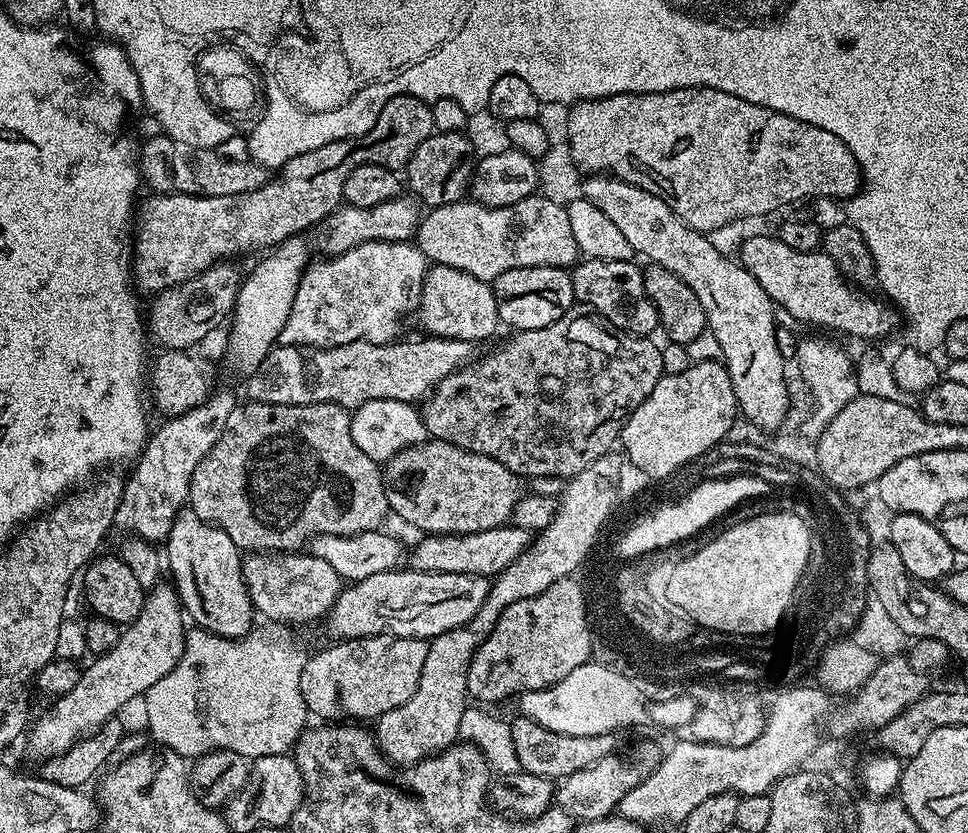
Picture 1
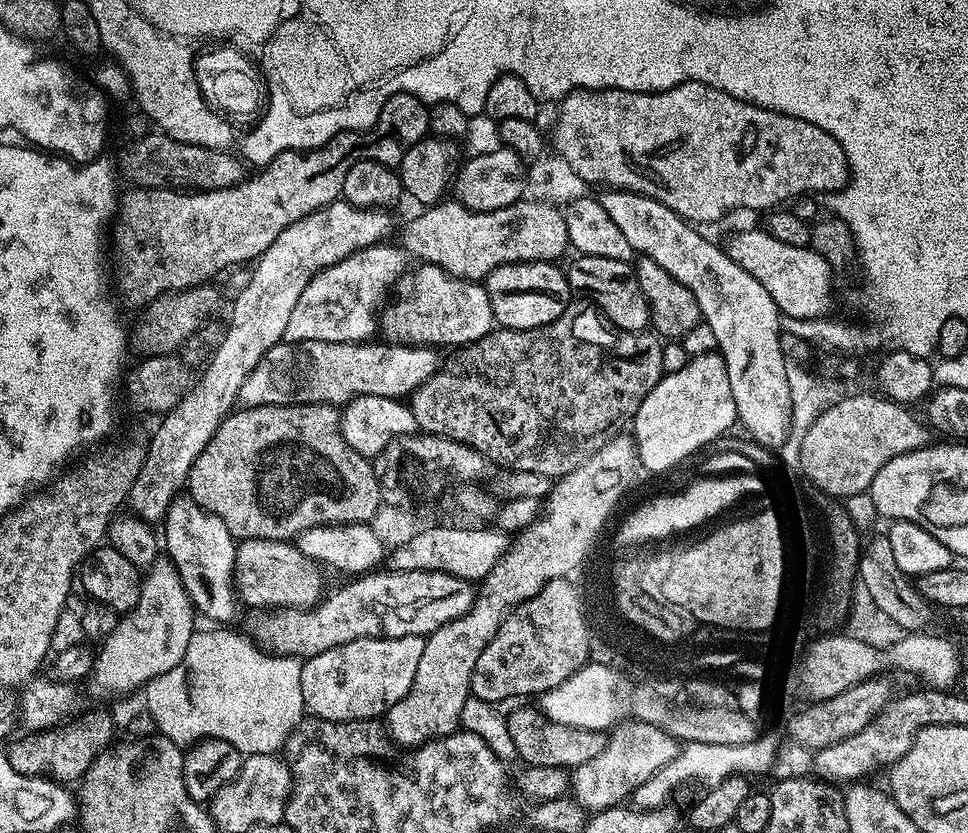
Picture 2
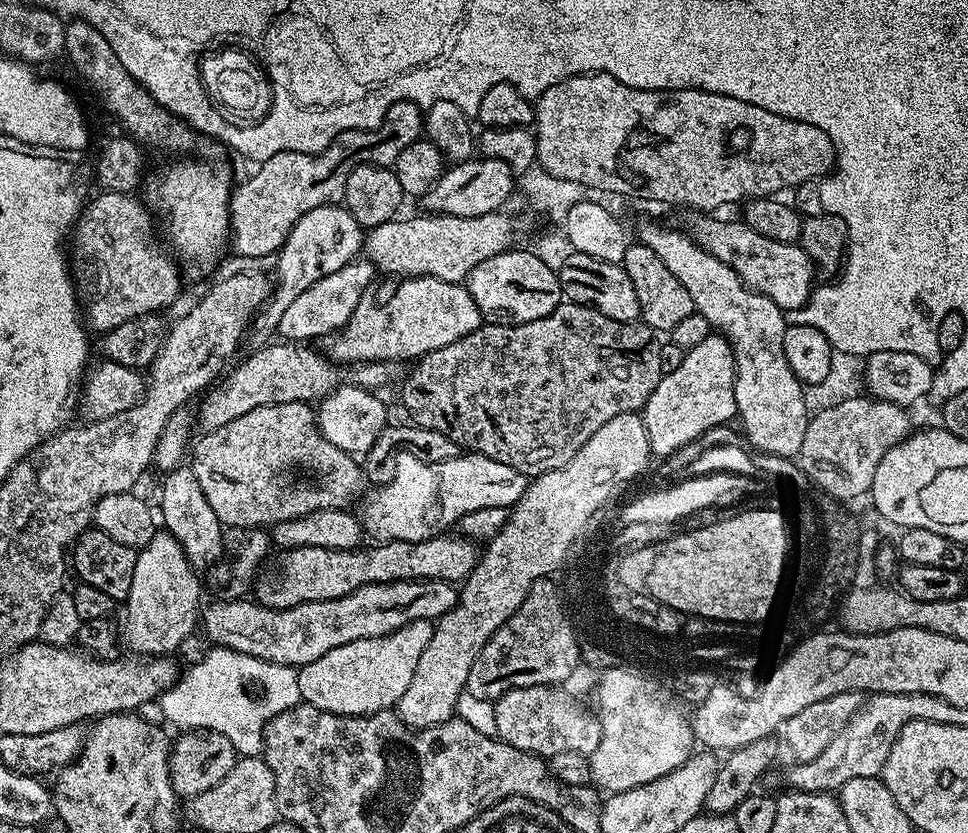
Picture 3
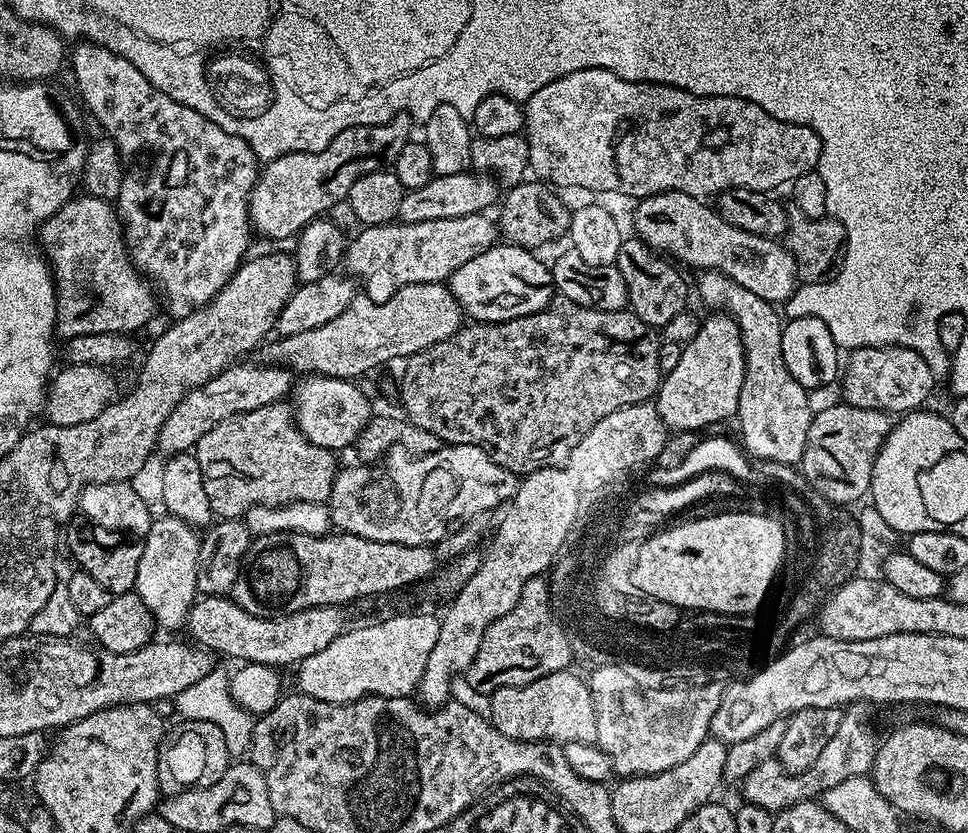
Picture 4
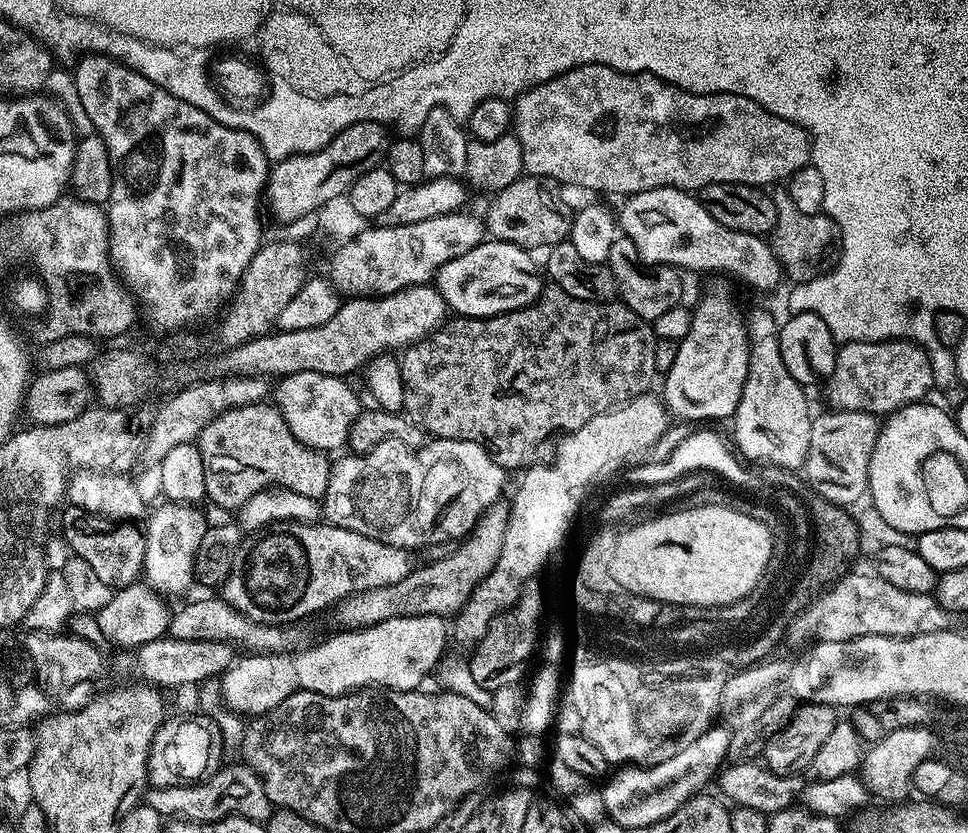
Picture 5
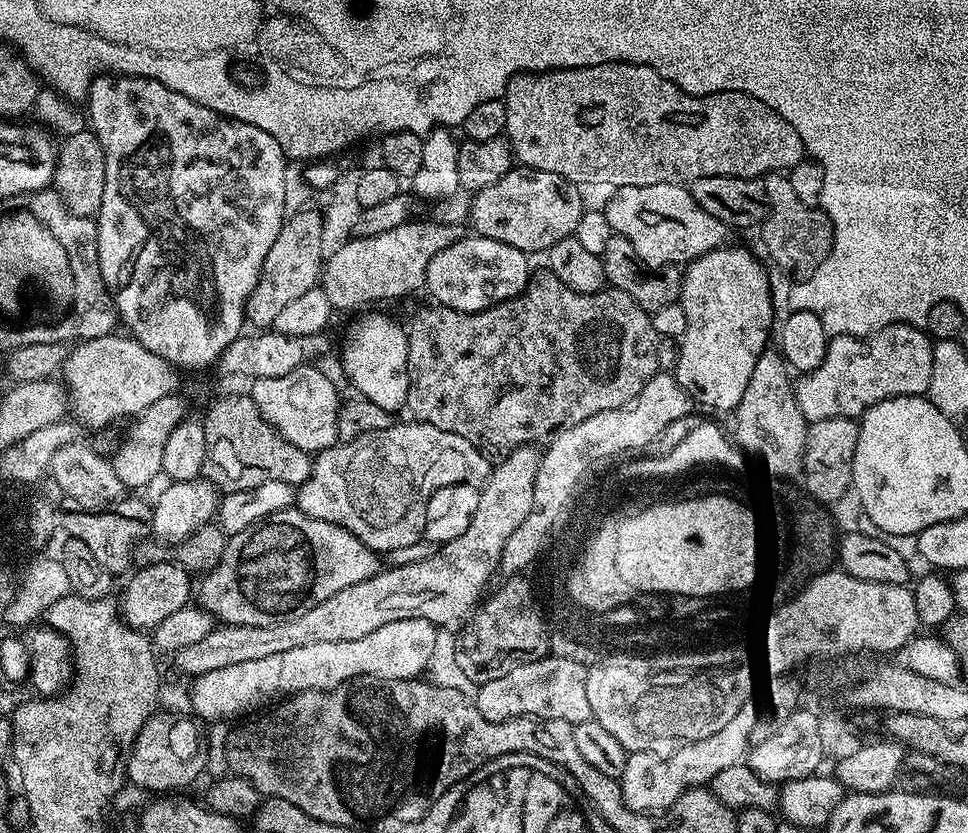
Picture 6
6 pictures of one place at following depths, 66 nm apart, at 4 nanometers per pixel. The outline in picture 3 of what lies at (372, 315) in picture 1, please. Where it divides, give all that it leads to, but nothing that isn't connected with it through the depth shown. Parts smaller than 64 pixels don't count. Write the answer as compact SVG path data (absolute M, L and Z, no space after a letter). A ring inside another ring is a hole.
M360 258L355 262L342 266L342 268L335 271L334 274L330 274L328 277L314 282L309 289L304 290L302 294L298 295L298 298L287 307L278 327L279 334L284 335L281 337L288 342L312 342L315 336L317 336L317 338L323 338L332 332L340 331L340 327L345 324L350 318L352 311L358 306L358 302L365 299L367 292L364 291L367 290L368 283L372 280L372 275L374 275L372 265L368 263L367 259Z

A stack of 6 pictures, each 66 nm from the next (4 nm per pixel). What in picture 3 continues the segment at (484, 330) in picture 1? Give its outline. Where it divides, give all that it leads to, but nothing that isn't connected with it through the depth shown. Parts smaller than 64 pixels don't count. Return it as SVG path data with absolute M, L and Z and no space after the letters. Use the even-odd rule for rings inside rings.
M409 276L397 284L400 285L385 304L371 304L368 298L360 300L340 331L323 337L322 351L329 360L341 366L375 360L412 362L480 328L480 311L463 283L451 284L433 276Z

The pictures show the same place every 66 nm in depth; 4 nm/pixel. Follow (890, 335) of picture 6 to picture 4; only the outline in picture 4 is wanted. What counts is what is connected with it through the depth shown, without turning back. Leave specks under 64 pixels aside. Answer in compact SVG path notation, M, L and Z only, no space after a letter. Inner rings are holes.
M854 348L842 368L843 403L889 414L907 414L923 409L936 380L925 357L909 348Z

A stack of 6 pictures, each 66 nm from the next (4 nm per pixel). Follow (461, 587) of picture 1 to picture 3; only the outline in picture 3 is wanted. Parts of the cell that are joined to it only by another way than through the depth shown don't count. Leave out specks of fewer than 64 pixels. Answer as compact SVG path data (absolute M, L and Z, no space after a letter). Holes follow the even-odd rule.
M392 580L389 584L367 584L342 598L315 600L293 608L267 608L265 604L258 604L252 598L216 598L209 608L207 605L203 609L202 632L204 628L213 645L241 651L242 654L253 655L254 658L268 663L303 666L318 662L322 654L330 654L330 650L338 650L338 646L346 646L355 640L385 636L402 626L420 624L424 620L435 622L456 605L457 595L457 585L447 580Z

